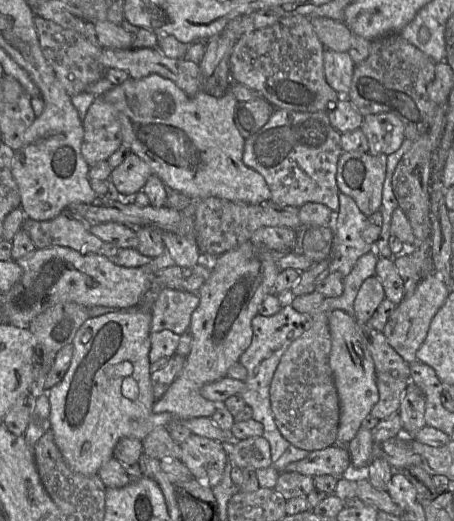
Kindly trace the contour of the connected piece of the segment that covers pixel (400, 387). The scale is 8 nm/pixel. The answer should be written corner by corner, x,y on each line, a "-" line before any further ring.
376,373
379,400
373,406
370,415
384,420
398,413
401,398
409,383
410,379
398,378
388,373

